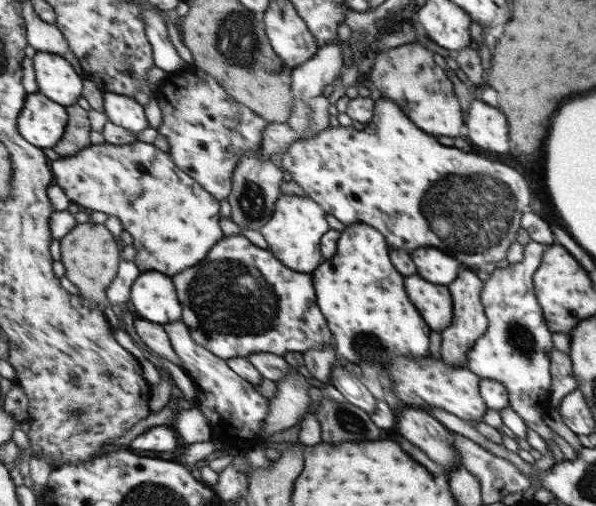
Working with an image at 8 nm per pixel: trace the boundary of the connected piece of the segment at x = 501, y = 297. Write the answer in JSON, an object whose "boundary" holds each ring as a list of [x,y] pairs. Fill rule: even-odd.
{"boundary":[[[530,241],[523,245],[522,261],[517,264],[508,264],[504,269],[494,269],[490,278],[484,282],[483,287],[483,305],[484,312],[487,313],[487,332],[475,340],[472,348],[467,352],[467,362],[463,364],[464,368],[471,369],[480,379],[492,379],[502,384],[507,390],[508,407],[515,410],[516,414],[522,418],[526,428],[534,430],[542,440],[546,440],[554,453],[554,463],[560,463],[562,460],[562,451],[550,440],[550,430],[544,426],[540,420],[538,408],[548,407],[548,388],[550,388],[550,361],[549,352],[553,344],[550,344],[550,332],[548,332],[540,305],[536,302],[532,286],[532,275],[540,265],[541,256],[545,245],[536,241]]]}

